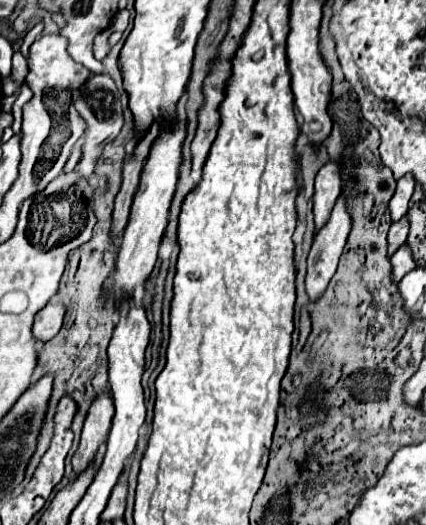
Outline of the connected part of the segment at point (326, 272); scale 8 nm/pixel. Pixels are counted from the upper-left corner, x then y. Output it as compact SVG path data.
M341 193L337 199L329 221L315 233L315 241L307 259L307 293L315 301L325 291L329 279L333 277L343 247L347 243L351 229L351 217L347 211L347 195Z

